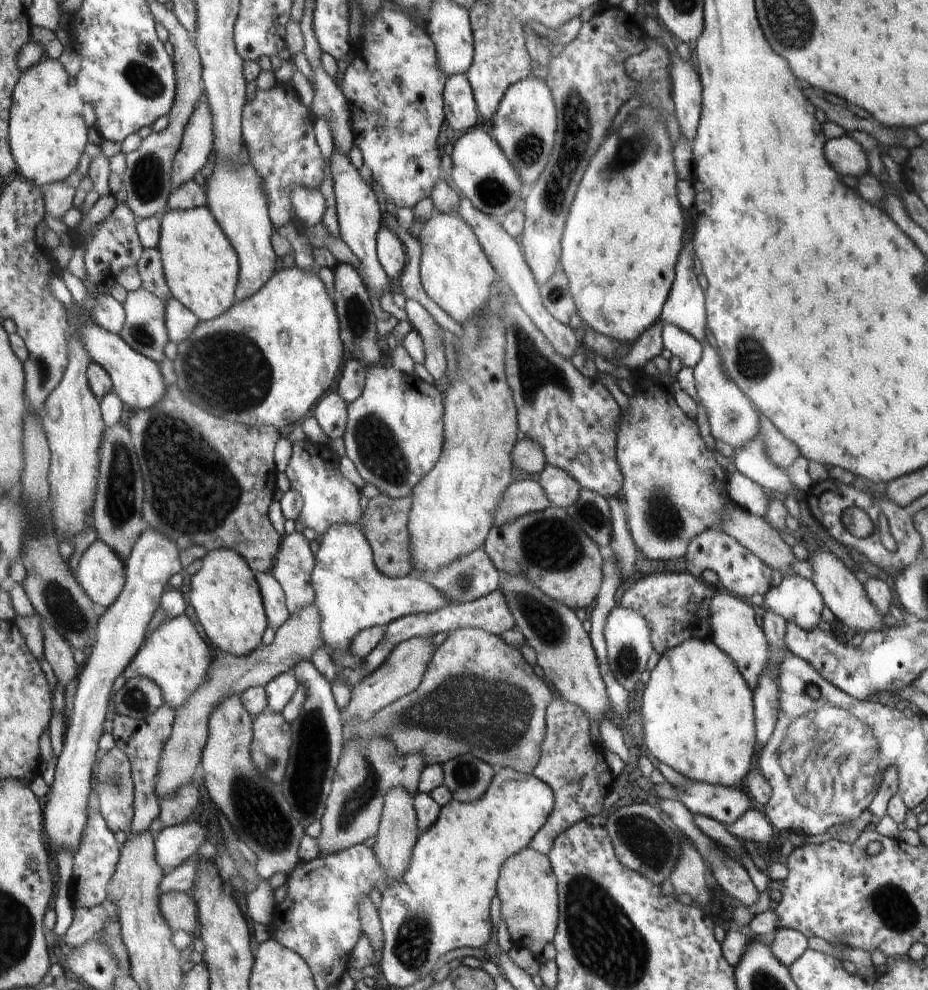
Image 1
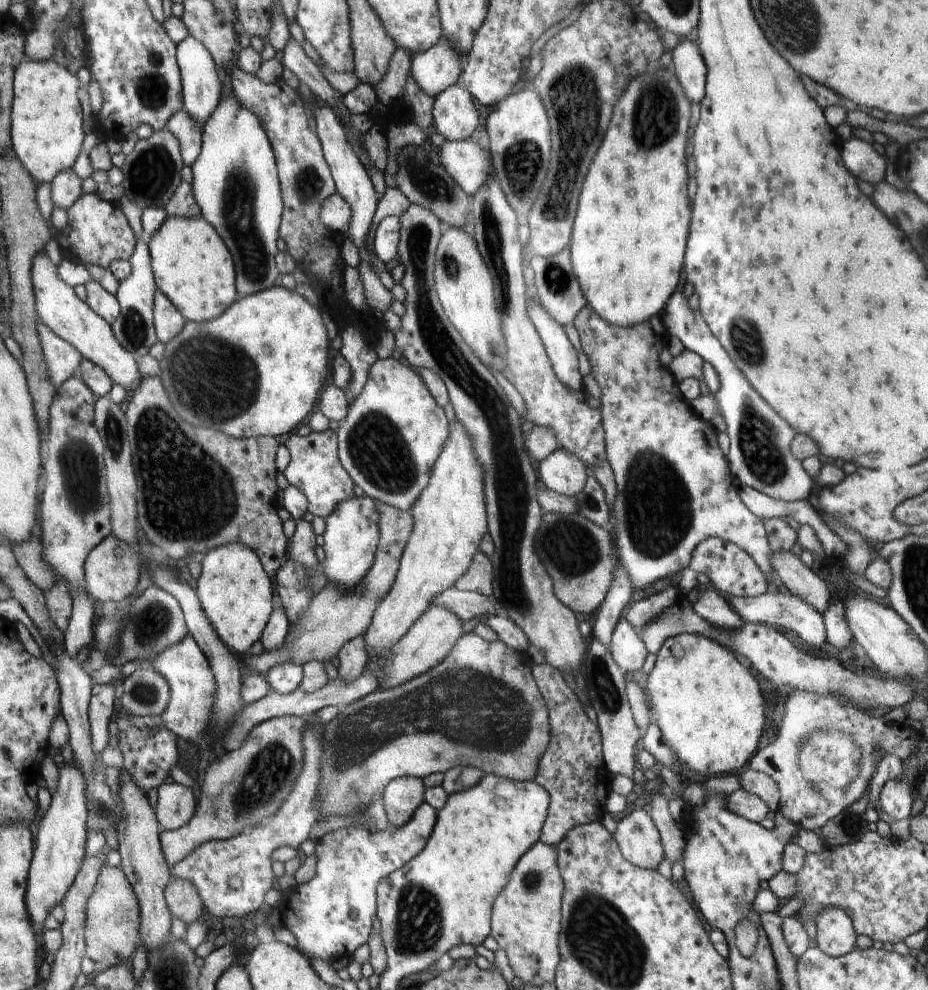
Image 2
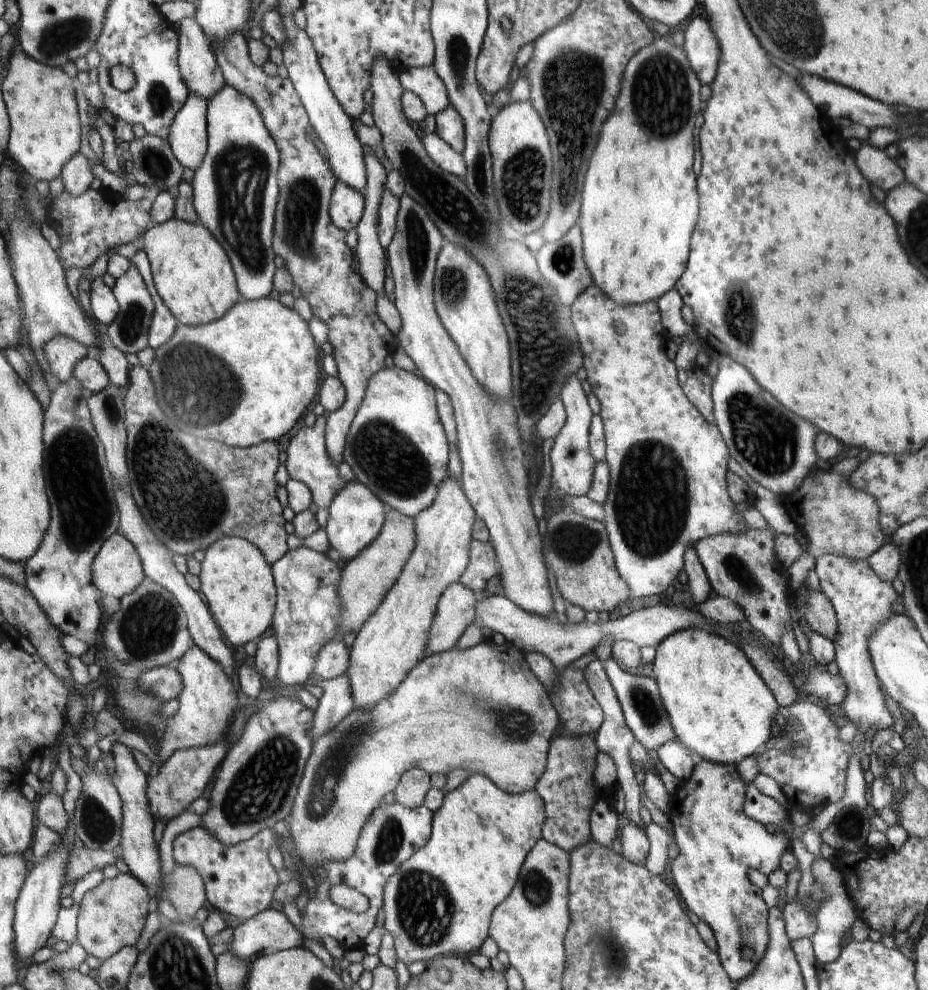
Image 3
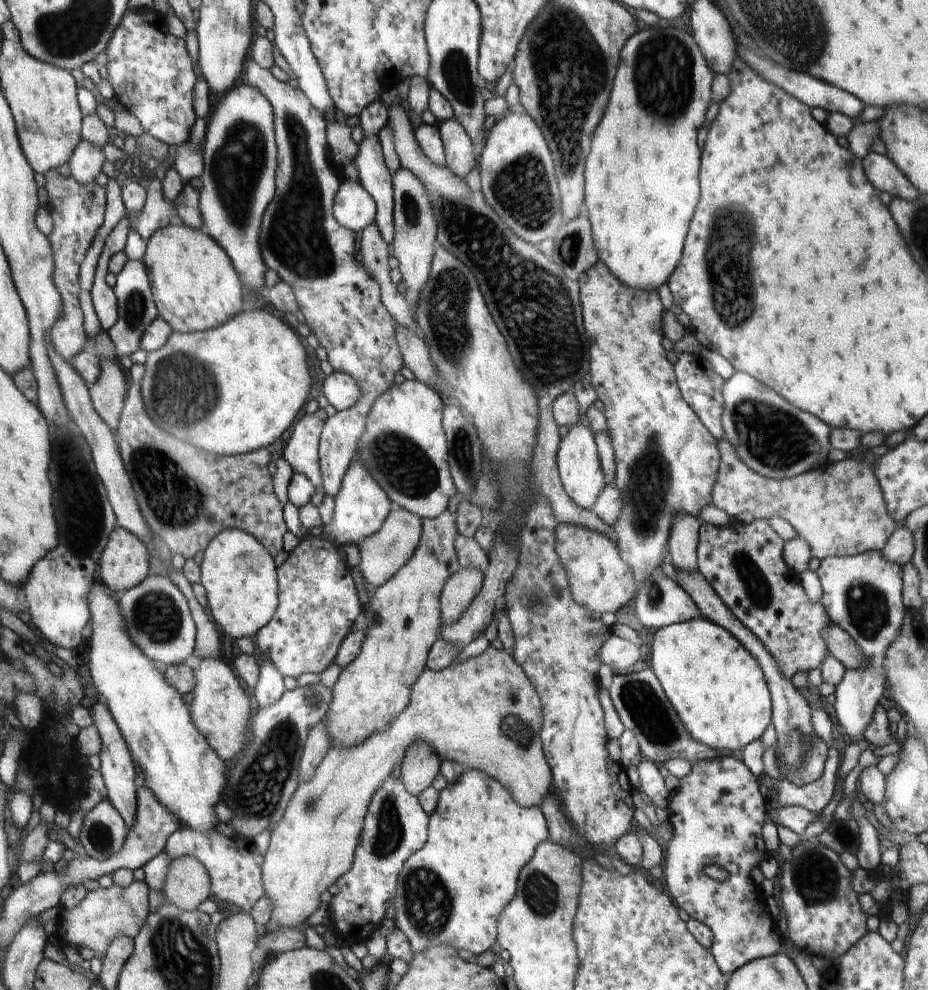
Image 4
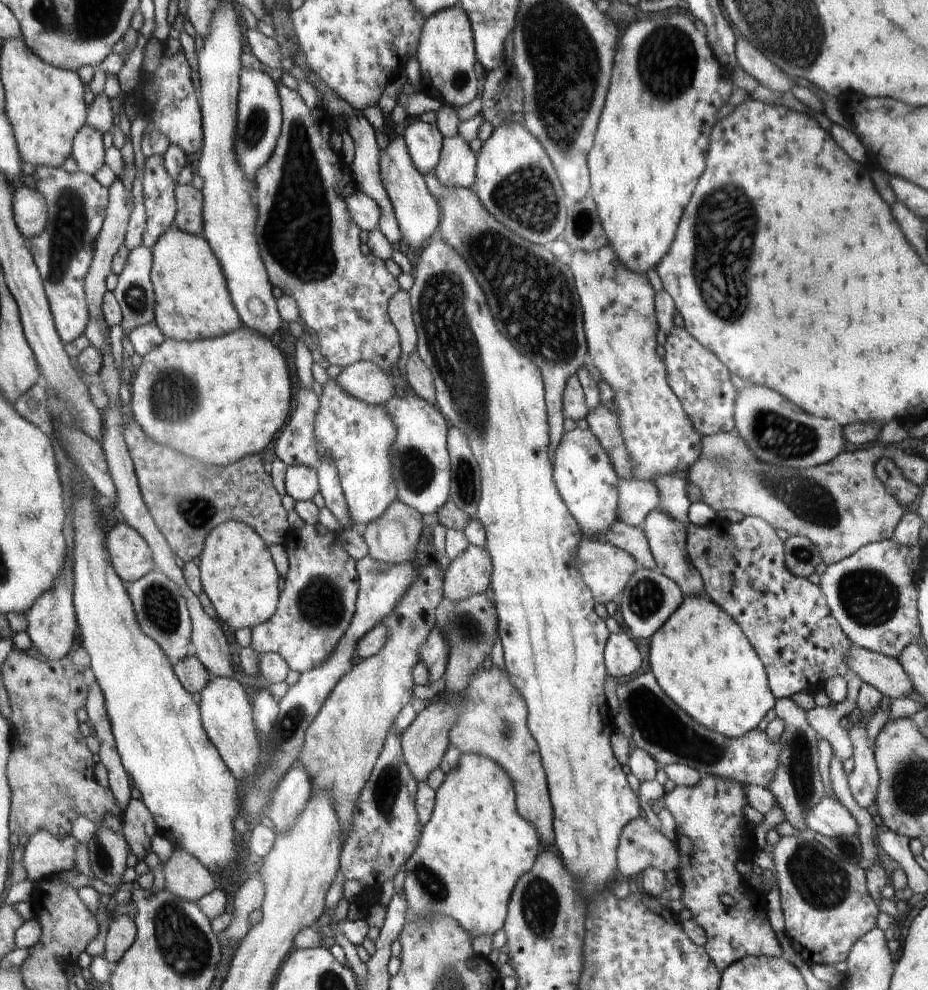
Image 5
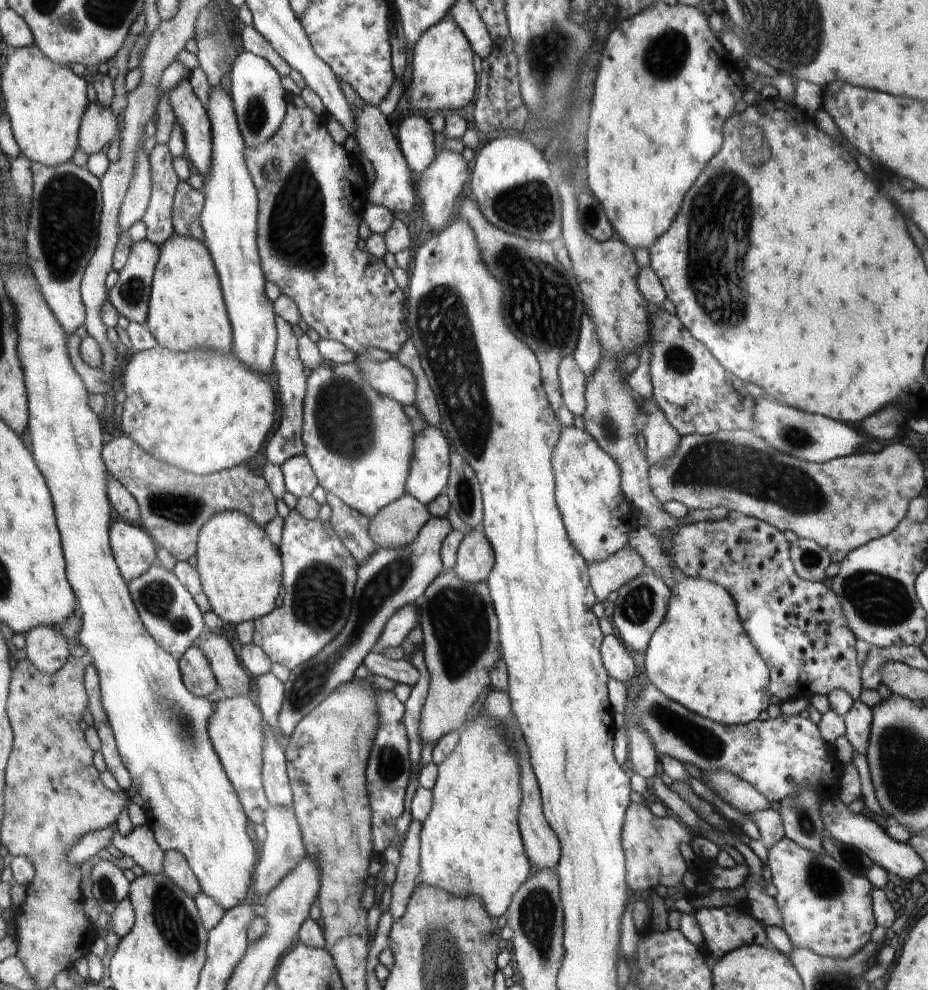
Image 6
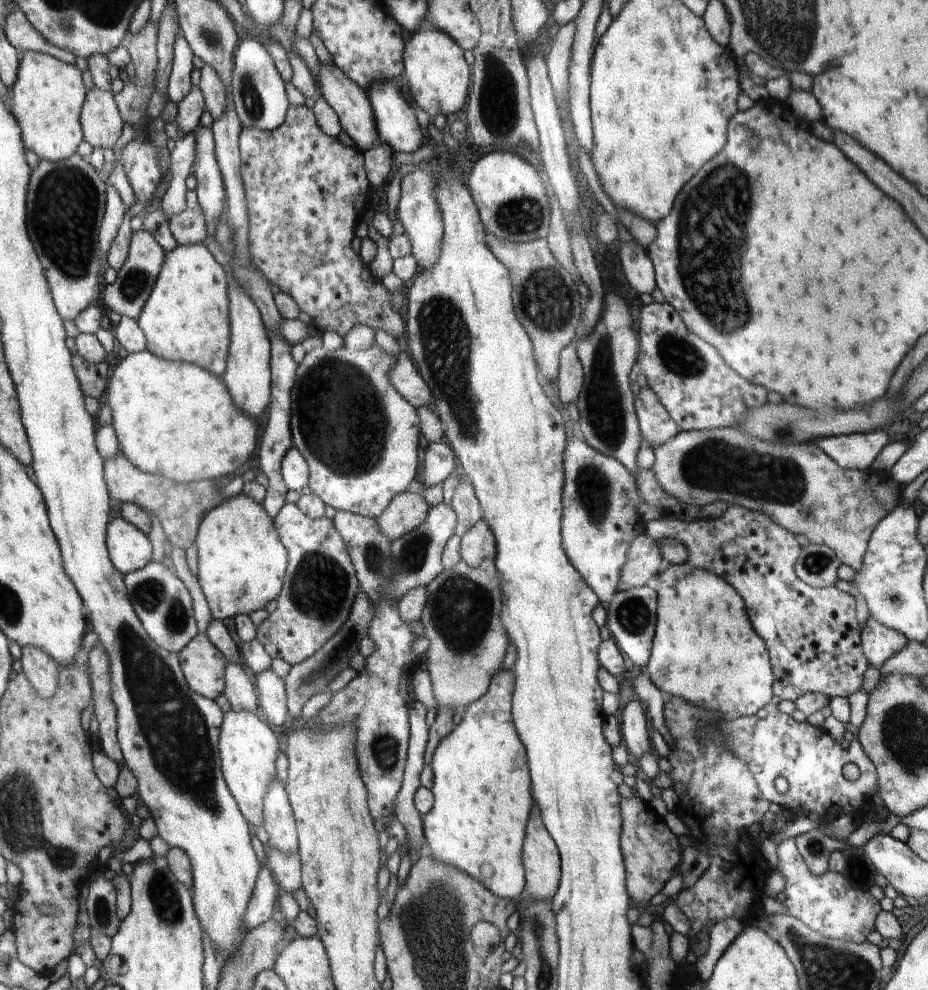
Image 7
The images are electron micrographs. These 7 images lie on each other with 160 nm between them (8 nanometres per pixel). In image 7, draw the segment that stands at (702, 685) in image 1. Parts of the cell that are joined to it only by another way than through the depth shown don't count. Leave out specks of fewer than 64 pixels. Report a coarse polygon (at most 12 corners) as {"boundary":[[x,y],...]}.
{"boundary":[[686,564],[660,576],[645,673],[742,718],[774,676],[738,591]]}

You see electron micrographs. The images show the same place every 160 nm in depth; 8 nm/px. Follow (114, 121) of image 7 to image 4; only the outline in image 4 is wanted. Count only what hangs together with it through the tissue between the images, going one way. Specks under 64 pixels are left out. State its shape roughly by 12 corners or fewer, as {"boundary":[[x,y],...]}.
{"boundary":[[80,142],[69,163],[71,177],[95,182],[106,160],[103,152]]}

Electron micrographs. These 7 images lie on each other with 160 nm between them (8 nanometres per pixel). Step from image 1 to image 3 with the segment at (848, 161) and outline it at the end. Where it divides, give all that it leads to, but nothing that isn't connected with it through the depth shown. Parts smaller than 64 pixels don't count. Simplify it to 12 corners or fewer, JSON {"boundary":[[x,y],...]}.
{"boundary":[[862,142],[855,161],[886,192],[906,183],[900,165]]}

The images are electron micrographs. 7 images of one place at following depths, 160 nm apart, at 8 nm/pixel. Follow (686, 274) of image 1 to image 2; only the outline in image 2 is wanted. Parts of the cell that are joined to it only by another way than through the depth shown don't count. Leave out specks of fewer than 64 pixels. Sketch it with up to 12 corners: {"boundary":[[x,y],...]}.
{"boundary":[[683,292],[662,318],[710,362],[718,390],[690,405],[722,416],[732,474],[773,499],[806,501],[797,432],[756,392]]}

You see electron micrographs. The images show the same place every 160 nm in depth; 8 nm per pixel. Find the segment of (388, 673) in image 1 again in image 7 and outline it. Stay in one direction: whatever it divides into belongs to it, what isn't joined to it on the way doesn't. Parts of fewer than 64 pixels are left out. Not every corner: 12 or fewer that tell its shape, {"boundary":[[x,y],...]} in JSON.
{"boundary":[[484,520],[461,539],[468,567],[498,556],[495,535]]}

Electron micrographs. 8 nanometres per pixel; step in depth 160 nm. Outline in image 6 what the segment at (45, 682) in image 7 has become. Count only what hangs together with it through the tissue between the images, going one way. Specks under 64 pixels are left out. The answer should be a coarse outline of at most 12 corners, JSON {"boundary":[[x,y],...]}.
{"boundary":[[58,629],[25,634],[26,656],[47,675],[62,669],[68,644]]}

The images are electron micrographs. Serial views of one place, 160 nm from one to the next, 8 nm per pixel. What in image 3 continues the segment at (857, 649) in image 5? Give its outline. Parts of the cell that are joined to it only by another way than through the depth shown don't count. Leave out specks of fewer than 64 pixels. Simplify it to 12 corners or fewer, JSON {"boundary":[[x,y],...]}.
{"boundary":[[822,591],[805,598],[804,618],[834,642],[837,616]]}

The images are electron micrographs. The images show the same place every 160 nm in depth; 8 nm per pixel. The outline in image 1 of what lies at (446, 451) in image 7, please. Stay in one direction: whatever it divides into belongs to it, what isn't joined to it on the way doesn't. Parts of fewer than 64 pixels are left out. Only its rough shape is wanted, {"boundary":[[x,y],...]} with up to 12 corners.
{"boundary":[[366,366],[346,455],[366,484],[407,497],[442,456],[442,396]]}

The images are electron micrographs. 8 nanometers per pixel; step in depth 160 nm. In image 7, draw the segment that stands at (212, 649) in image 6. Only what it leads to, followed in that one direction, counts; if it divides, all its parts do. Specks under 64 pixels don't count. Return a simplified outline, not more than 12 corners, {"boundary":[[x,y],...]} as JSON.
{"boundary":[[227,662],[225,696],[231,710],[254,712],[257,690],[248,674]]}

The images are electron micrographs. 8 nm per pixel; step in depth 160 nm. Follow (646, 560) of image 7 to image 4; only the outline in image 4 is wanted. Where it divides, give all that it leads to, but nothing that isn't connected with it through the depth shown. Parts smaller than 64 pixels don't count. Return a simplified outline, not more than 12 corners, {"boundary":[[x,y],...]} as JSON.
{"boundary":[[560,524],[555,551],[571,595],[616,613],[637,582],[606,535]]}

